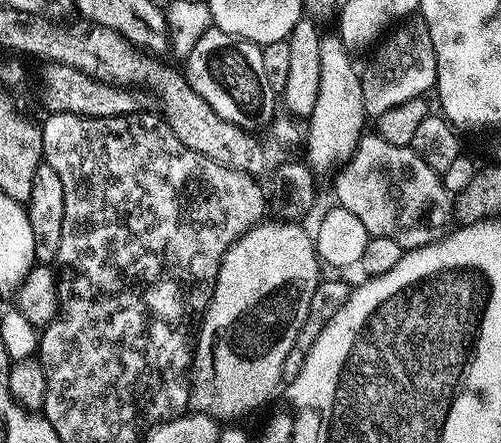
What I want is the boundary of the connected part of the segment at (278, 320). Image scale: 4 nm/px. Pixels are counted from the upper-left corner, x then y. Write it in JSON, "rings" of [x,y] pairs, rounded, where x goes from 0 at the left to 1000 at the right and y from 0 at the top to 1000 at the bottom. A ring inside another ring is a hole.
{"rings":[[[523,501],[511,506],[491,533],[471,542],[459,555],[453,573],[441,594],[441,607],[429,637],[425,657],[425,679],[417,686],[417,698],[409,702],[409,713],[401,722],[401,736],[389,758],[389,792],[385,799],[385,828],[381,833],[381,865],[377,871],[377,921],[391,937],[417,939],[435,953],[465,953],[471,939],[489,939],[495,930],[505,930],[511,921],[521,921],[545,892],[555,892],[565,860],[565,815],[573,799],[581,799],[581,781],[589,781],[589,761],[597,756],[597,743],[605,738],[605,718],[613,718],[613,700],[621,691],[621,673],[629,666],[629,646],[645,630],[643,589],[635,580],[633,553],[627,535],[617,533],[601,517],[603,508],[593,501]]]}

